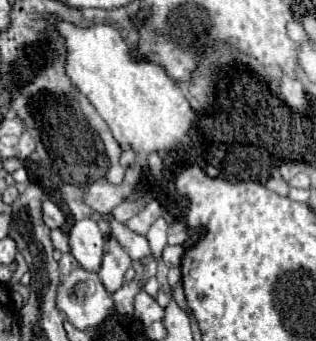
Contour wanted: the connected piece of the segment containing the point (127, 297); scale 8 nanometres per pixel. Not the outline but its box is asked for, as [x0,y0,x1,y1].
[113,279,141,315]

